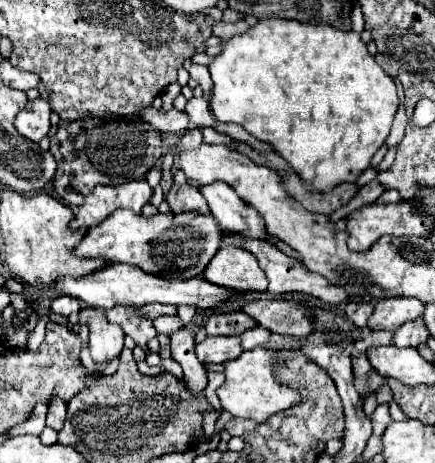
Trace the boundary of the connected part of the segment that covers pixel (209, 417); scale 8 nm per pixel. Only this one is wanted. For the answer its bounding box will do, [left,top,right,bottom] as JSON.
[204,411,220,441]

